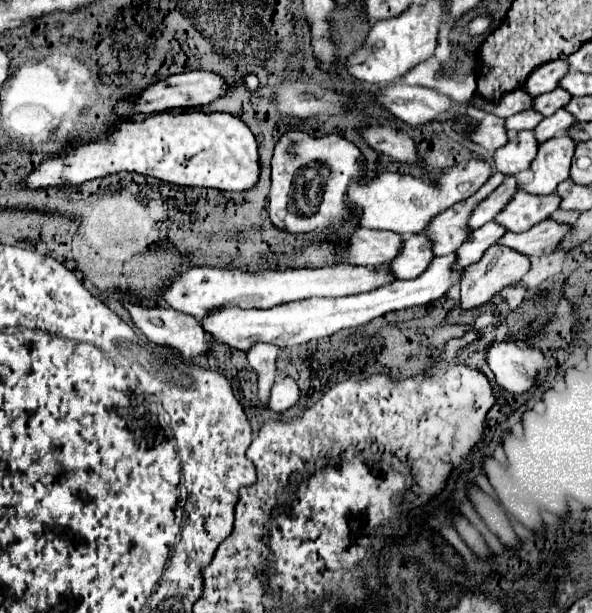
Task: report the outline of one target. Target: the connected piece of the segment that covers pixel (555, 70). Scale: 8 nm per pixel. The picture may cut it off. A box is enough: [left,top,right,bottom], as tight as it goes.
[522,63,568,97]

